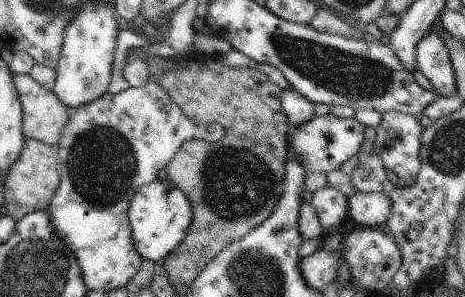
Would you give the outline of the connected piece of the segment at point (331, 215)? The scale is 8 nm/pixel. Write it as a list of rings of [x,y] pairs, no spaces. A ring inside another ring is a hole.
[[[326,185],[312,193],[310,204],[317,211],[326,235],[341,229],[348,213],[348,197],[341,190]]]

